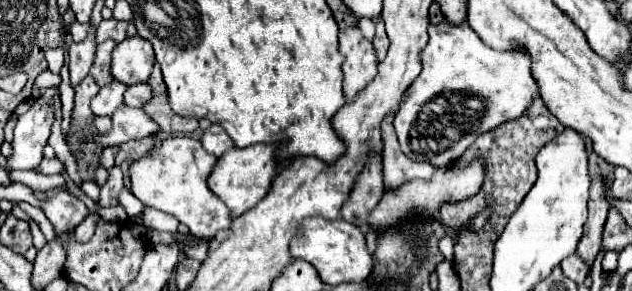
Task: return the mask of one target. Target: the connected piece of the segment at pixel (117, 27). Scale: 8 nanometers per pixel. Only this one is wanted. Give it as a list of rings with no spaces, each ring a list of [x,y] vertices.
[[[117,19],[101,21],[101,25],[97,29],[97,43],[105,41],[105,39],[115,39],[119,43],[125,39],[125,31],[127,31],[127,21],[117,21]]]

